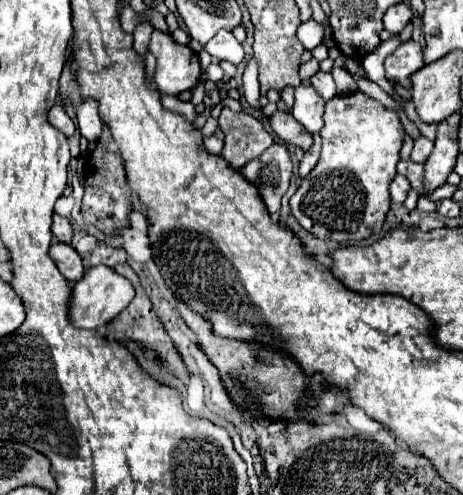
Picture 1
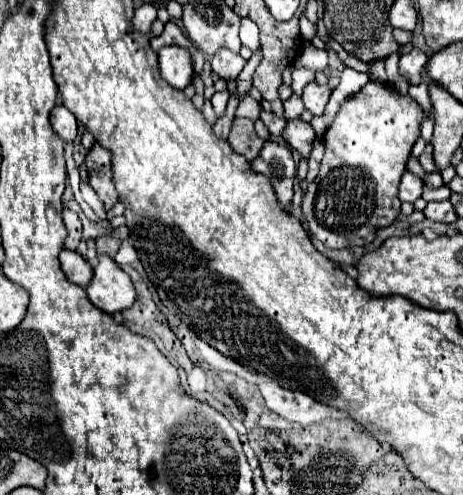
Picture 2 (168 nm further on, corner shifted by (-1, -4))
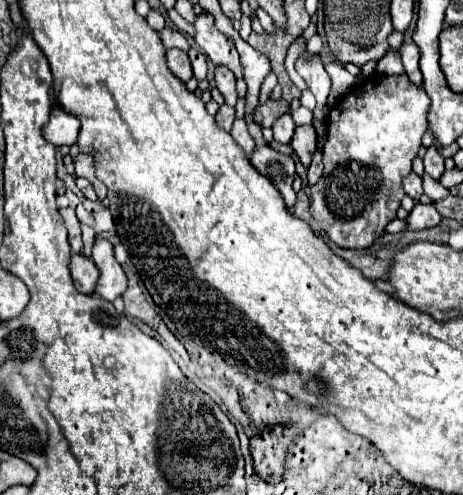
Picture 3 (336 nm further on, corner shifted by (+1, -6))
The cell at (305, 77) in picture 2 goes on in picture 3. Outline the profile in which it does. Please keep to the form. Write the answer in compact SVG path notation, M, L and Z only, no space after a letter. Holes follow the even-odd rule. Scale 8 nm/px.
M300 106L296 111L293 112L292 118L297 126L311 124L314 118L312 111Z

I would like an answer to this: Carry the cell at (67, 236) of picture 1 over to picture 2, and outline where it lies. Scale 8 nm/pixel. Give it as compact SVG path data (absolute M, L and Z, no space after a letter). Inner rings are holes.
M63 209L63 223L67 229L67 239L65 239L65 249L75 249L77 243L81 241L81 221L77 213Z

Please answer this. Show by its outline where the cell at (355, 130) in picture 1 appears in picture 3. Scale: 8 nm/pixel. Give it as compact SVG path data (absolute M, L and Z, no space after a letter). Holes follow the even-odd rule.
M375 73L375 75L371 75L365 83L361 83L357 89L353 89L351 93L347 93L343 101L357 101L357 105L355 105L355 109L343 109L339 115L333 115L333 117L329 119L329 125L327 125L327 141L325 141L325 147L323 147L325 173L323 173L323 179L321 179L317 185L311 187L311 199L313 199L313 201L311 201L311 215L313 215L313 219L319 223L319 227L327 231L327 235L329 235L329 239L331 239L333 243L337 243L339 247L355 249L355 247L369 247L377 237L383 235L385 225L395 219L395 213L397 213L397 209L399 209L399 205L401 205L401 199L405 197L405 191L403 191L403 187L401 187L403 171L405 171L405 175L411 173L411 163L413 163L413 159L417 157L417 151L419 151L419 147L421 147L421 137L423 137L425 131L427 131L427 111L429 111L431 99L429 99L429 95L425 93L425 89L413 85L405 73L403 73L403 75L381 75L381 73Z

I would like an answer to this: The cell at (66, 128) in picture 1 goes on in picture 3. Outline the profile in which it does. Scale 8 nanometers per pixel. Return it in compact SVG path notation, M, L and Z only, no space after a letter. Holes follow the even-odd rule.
M53 107L51 109L51 119L47 121L47 125L43 127L43 137L53 143L55 147L71 147L77 141L79 135L79 121L77 117L65 113L61 107Z

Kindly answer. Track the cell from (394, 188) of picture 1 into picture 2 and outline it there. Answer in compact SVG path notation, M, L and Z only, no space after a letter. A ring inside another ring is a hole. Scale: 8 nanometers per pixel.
M405 171L403 177L401 177L401 185L399 185L399 199L401 199L401 201L415 203L415 201L421 197L421 191L423 191L421 179L415 177L413 173Z

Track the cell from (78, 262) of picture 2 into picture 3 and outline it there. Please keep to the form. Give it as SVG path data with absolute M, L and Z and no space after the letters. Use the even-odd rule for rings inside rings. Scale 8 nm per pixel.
M71 255L71 275L73 275L75 287L81 293L91 295L97 279L99 279L99 269L93 263L93 259L83 257L83 255Z

